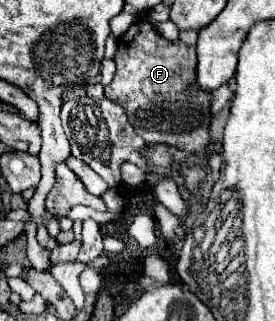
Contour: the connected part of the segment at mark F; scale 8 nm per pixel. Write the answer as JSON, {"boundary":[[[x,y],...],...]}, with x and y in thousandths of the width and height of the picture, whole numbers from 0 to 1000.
{"boundary":[[[498,65],[455,109],[433,115],[433,153],[418,165],[418,240],[382,271],[382,302],[433,321],[469,364],[469,383],[491,396],[491,408],[535,439],[535,445],[600,445],[629,452],[644,464],[680,470],[724,470],[760,445],[760,315],[767,290],[745,290],[709,259],[709,146],[680,146],[673,134],[622,134],[600,128],[535,65]]]}

